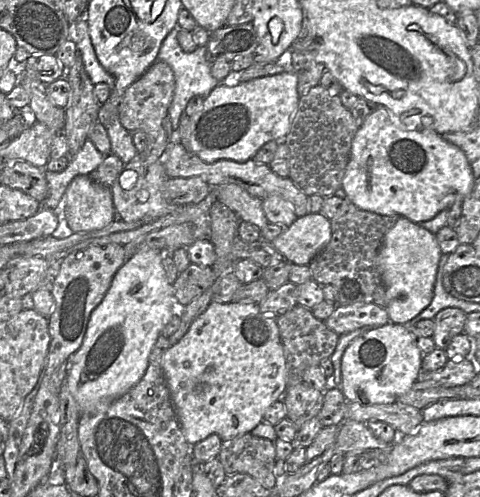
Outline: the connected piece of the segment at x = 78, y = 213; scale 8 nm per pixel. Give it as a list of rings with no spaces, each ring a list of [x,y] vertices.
[[[89,175],[76,176],[65,193],[62,225],[73,233],[92,232],[104,229],[116,218],[111,188],[93,181]]]

